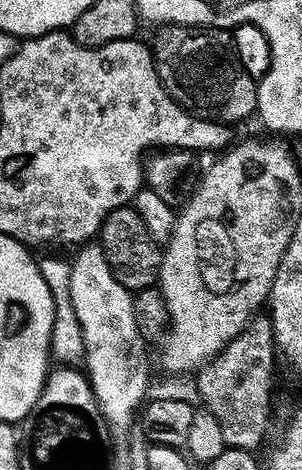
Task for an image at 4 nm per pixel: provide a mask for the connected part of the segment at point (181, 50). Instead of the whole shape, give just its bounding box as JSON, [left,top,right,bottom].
[153,26,259,122]

